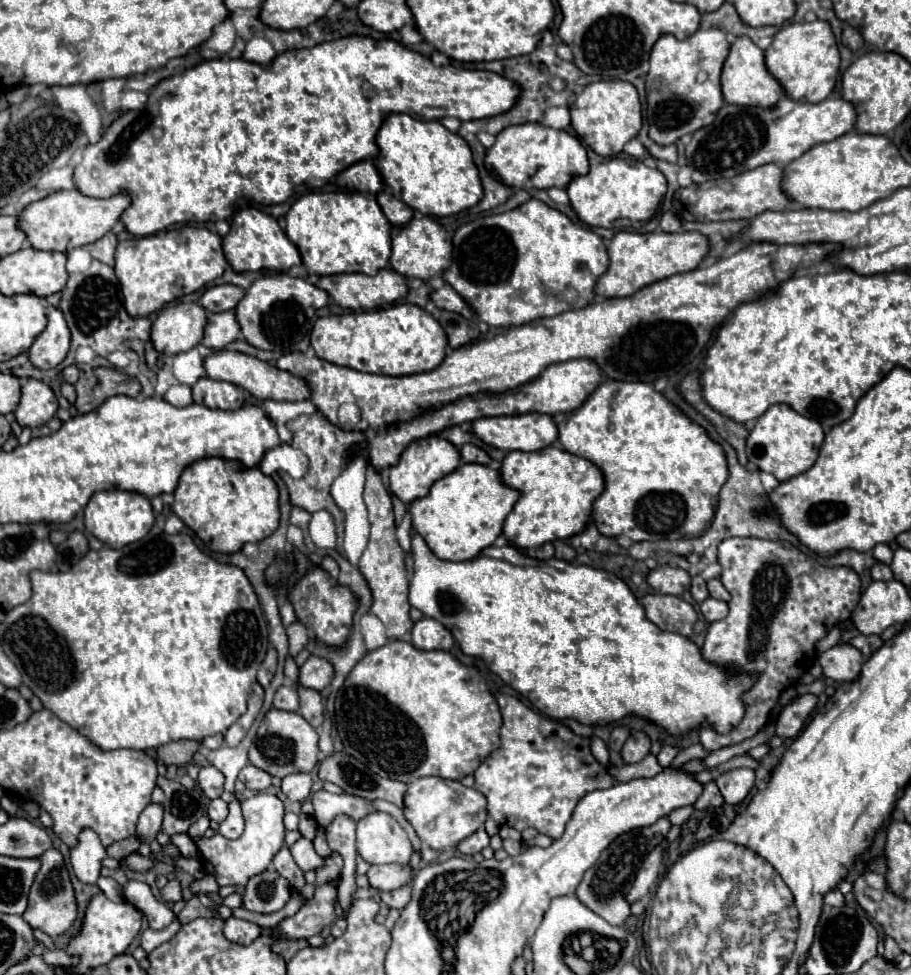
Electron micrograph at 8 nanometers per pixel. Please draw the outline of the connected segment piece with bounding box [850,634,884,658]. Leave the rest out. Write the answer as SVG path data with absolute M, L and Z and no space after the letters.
M856 636L856 638L852 638L850 640L850 644L854 644L854 648L858 648L862 654L864 654L864 658L868 658L872 652L876 652L884 642L882 642L882 638L880 636Z

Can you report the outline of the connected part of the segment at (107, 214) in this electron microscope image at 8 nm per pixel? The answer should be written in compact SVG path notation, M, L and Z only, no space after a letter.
M60 190L38 202L28 204L18 214L18 226L24 230L32 248L50 252L70 252L72 248L86 246L102 238L120 220L120 214L128 206L130 198L126 194L116 194L112 198L98 200L82 196L78 190Z

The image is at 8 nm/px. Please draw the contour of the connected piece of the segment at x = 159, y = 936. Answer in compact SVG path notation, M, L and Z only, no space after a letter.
M174 920L168 928L164 928L162 932L150 932L150 928L148 930L144 930L142 932L142 936L140 936L140 946L146 950L146 954L150 954L154 948L158 948L160 944L164 944L164 942L168 942L176 932L178 932L178 928L180 928L180 922L178 920Z

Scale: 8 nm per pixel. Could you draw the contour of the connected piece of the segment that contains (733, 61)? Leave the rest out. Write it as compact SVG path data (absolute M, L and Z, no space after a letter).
M738 36L730 44L730 54L724 62L722 68L722 94L728 104L742 104L742 106L762 106L770 108L774 106L782 96L784 90L778 84L778 80L768 72L764 64L764 52L748 38L748 36Z

